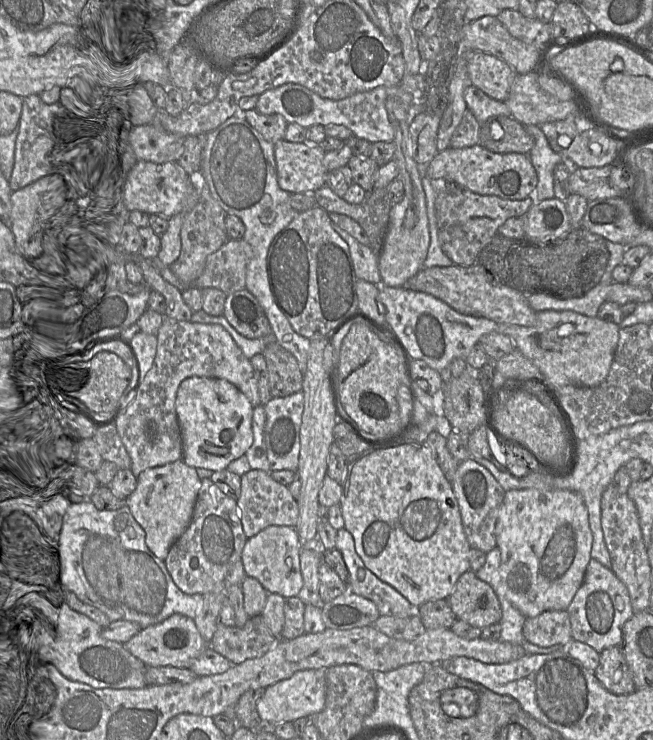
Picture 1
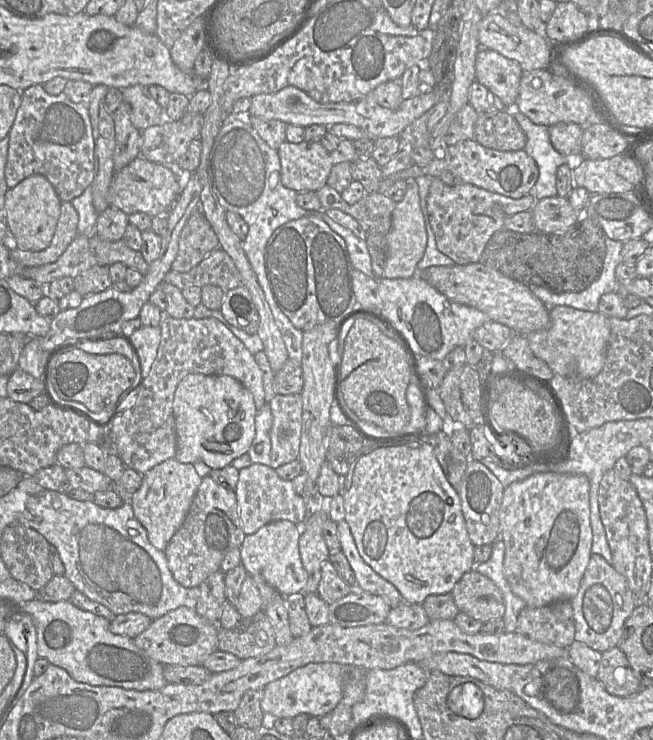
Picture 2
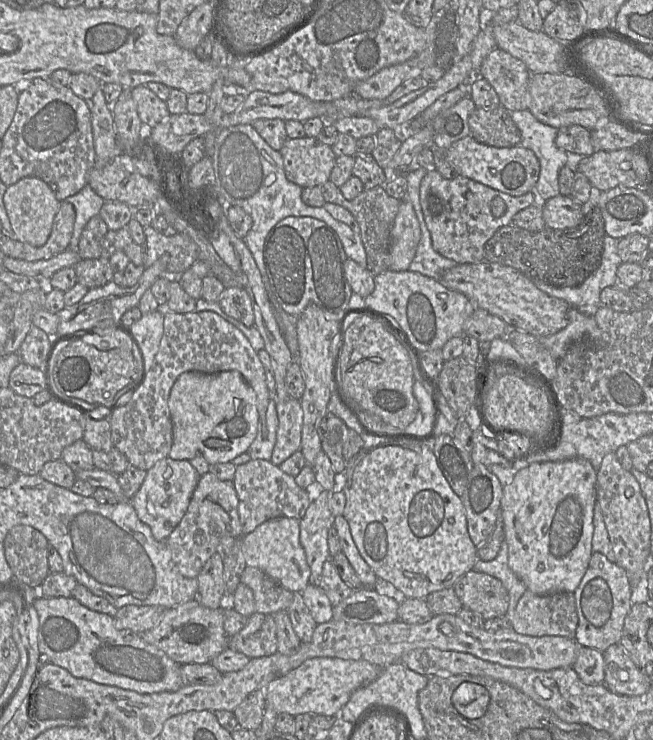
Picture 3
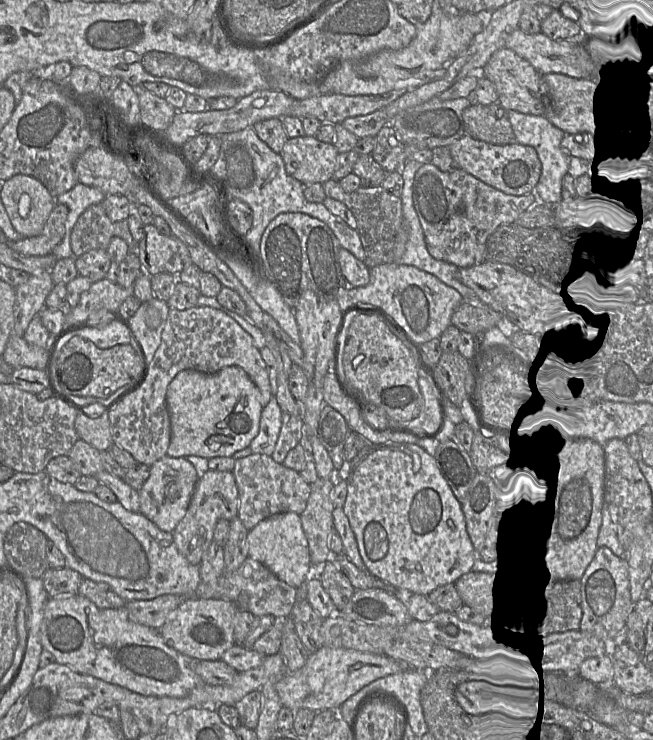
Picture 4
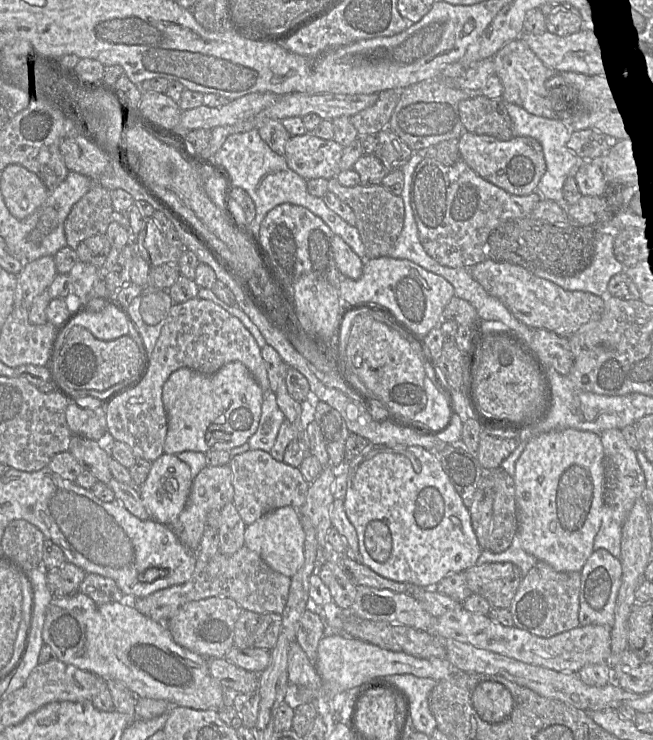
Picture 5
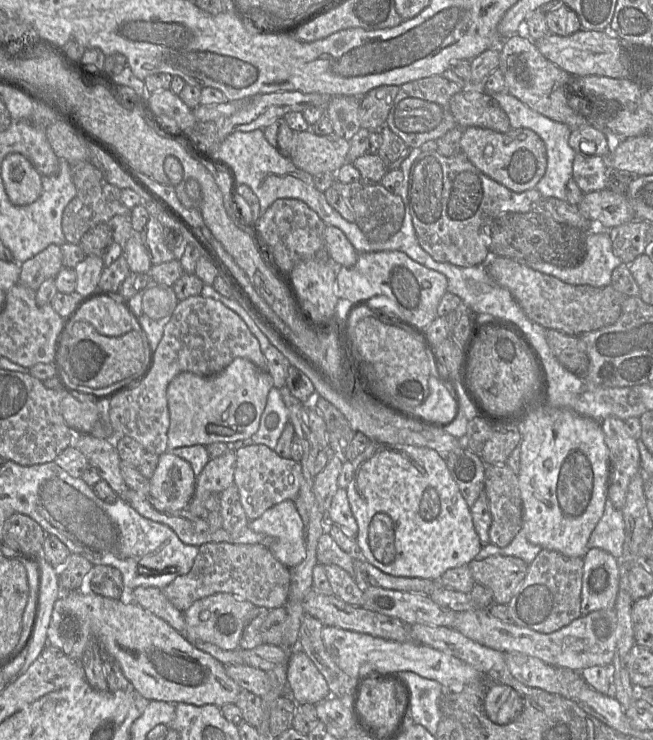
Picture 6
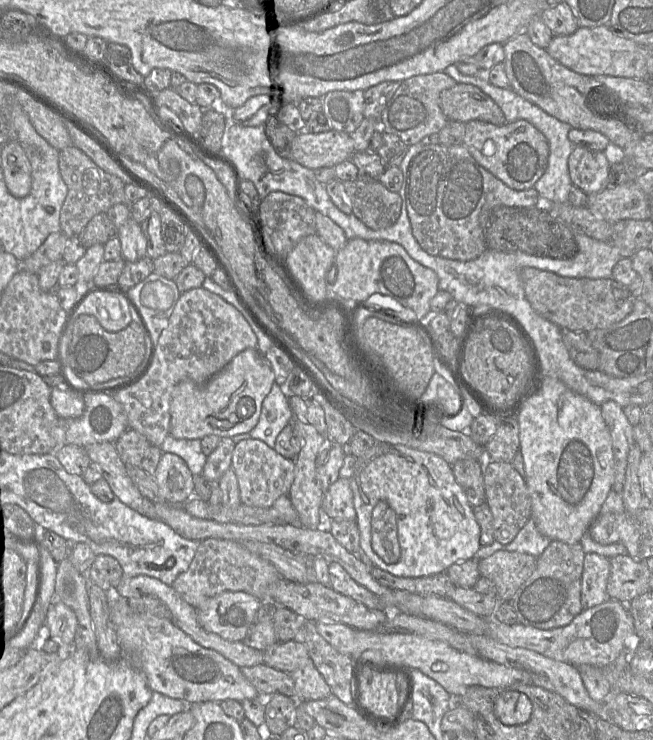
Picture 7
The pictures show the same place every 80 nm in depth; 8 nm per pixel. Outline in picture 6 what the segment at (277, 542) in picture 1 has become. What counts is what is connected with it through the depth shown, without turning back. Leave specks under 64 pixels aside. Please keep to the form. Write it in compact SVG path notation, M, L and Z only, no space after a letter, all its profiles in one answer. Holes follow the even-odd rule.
M292 500L269 508L258 519L249 521L248 527L270 539L270 551L287 568L294 568L304 561L304 527Z

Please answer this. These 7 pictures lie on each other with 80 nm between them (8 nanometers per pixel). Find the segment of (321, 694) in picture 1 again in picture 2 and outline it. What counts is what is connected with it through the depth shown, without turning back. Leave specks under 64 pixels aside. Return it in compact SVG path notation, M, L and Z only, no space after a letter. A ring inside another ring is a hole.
M309 663L288 675L275 680L264 688L261 708L266 715L275 718L294 718L299 714L322 717L331 712L343 696L347 673L354 665L339 663Z

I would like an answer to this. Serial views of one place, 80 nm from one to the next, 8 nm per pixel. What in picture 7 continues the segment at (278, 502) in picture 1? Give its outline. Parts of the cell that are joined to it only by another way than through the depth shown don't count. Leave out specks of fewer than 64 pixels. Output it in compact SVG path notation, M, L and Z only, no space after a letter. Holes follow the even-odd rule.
M246 439L235 444L231 468L237 478L241 503L270 508L282 495L288 495L294 480L294 461L278 454L258 439Z

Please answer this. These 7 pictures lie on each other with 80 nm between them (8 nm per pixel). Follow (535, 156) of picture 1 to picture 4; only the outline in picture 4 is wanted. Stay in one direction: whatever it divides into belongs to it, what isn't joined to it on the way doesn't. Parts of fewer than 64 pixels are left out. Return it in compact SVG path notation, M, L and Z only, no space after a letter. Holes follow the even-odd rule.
M514 110L508 111L509 120L516 138L516 142L533 147L542 164L540 179L535 187L540 201L546 204L557 204L562 200L562 179L570 169L570 154L561 146L565 133L555 127L545 116L535 116L520 113Z

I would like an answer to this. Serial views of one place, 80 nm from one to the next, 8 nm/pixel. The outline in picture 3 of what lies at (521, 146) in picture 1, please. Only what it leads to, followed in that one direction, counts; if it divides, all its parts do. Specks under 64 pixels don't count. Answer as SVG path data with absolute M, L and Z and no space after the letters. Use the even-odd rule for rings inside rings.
M502 105L492 109L477 108L469 116L470 135L479 143L508 148L521 143L521 133L510 112Z

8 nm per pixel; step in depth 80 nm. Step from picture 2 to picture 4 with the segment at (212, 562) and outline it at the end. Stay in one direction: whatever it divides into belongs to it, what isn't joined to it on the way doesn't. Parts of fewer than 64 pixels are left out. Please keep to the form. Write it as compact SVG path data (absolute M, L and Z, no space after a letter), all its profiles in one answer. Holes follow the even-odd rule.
M206 471L196 484L184 517L172 532L178 551L191 564L199 566L204 552L213 541L214 529L220 519L232 520L238 516L238 491L234 475L229 471Z

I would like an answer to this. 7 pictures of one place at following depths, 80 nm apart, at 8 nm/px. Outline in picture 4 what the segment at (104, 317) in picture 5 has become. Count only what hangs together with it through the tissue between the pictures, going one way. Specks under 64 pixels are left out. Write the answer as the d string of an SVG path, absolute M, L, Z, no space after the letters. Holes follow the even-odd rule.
M116 318L102 328L89 326L71 335L89 340L101 349L111 348L120 344L130 344L131 341L131 330L127 326L127 322Z

